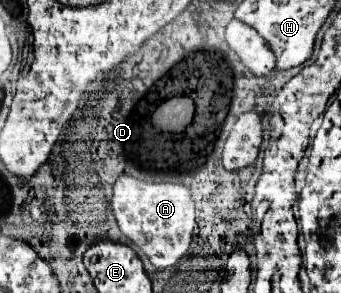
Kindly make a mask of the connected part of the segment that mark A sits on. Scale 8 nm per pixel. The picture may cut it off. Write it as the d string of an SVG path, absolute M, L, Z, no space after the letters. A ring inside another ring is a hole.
M120 176L114 184L112 210L122 234L148 256L154 268L170 268L190 250L194 230L194 200L184 186Z

